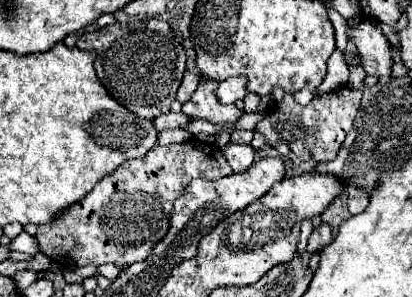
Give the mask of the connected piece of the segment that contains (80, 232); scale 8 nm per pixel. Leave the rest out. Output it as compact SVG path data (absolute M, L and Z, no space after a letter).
M189 139L185 143L173 143L167 147L155 145L151 151L147 151L145 157L131 159L123 163L123 167L117 167L111 171L111 175L105 175L91 193L87 193L87 199L83 203L75 203L71 211L63 211L59 219L55 219L49 225L39 225L37 227L37 245L43 255L47 255L51 261L59 263L61 267L81 267L81 265L103 265L103 263L113 263L119 269L123 265L143 261L149 253L151 247L163 239L163 235L169 229L169 213L173 201L183 195L185 187L193 179L221 179L223 175L231 175L233 169L229 167L225 155L211 143L203 143L197 139Z

